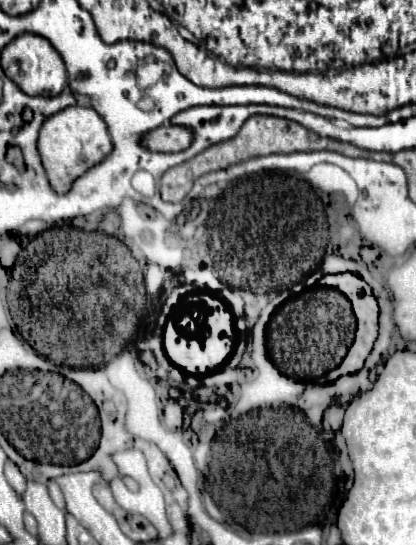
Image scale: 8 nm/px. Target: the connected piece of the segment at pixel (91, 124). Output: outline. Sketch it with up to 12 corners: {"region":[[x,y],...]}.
{"region":[[68,106],[40,128],[56,192],[112,150],[94,108]]}

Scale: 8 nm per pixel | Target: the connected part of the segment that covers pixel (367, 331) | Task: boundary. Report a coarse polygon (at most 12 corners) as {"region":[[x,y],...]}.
{"region":[[352,272],[318,282],[340,290],[354,306],[356,340],[322,384],[356,374],[378,338],[378,300]]}

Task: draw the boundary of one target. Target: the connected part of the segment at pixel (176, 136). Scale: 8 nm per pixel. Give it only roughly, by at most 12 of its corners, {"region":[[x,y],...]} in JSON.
{"region":[[160,126],[142,146],[152,152],[180,152],[190,146],[184,126]]}

